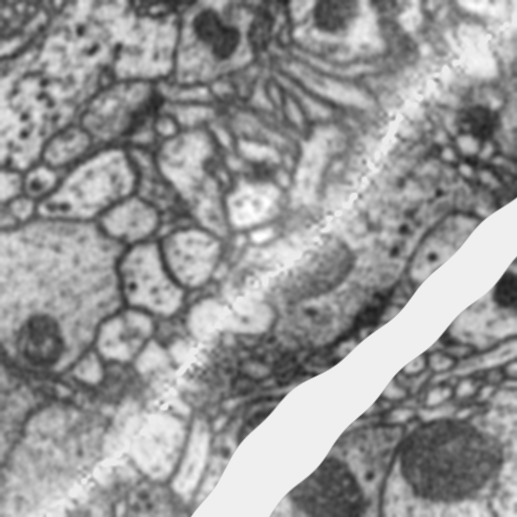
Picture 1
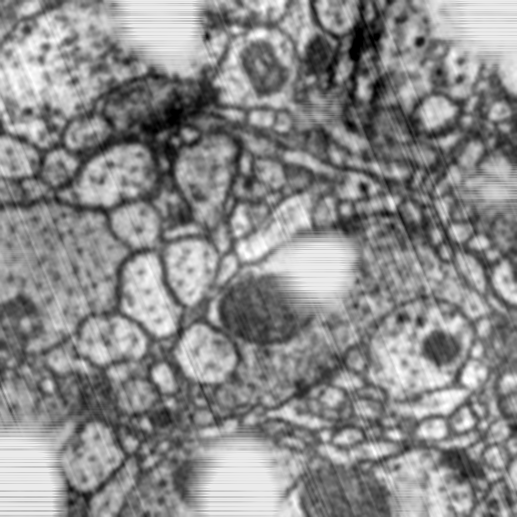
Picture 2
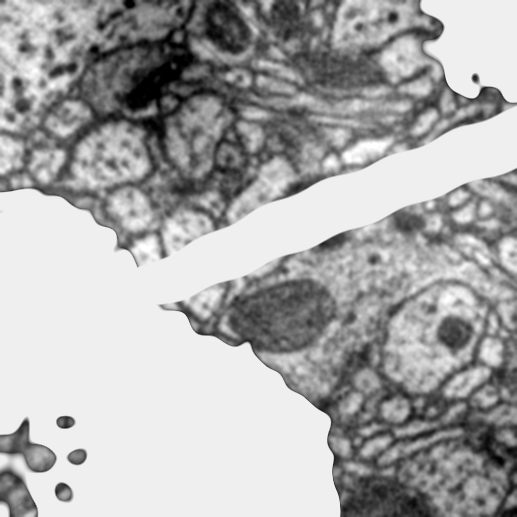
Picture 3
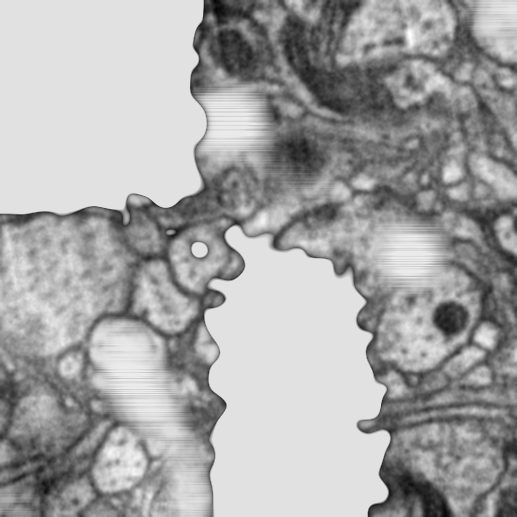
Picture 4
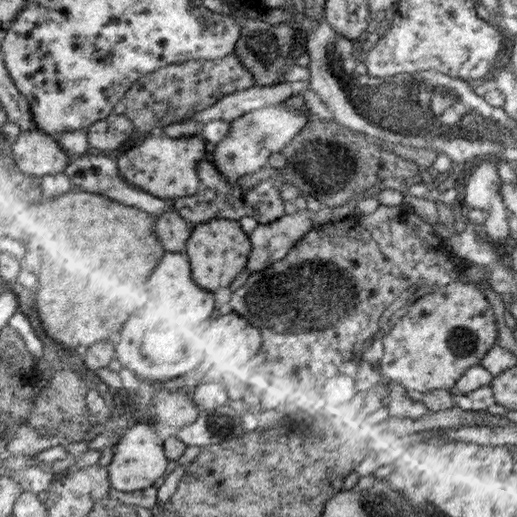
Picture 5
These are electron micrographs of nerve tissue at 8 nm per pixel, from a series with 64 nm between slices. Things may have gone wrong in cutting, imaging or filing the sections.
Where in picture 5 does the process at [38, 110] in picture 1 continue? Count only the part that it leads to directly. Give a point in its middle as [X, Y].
[83, 40]

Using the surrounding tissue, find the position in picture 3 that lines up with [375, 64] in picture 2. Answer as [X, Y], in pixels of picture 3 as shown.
[343, 19]

